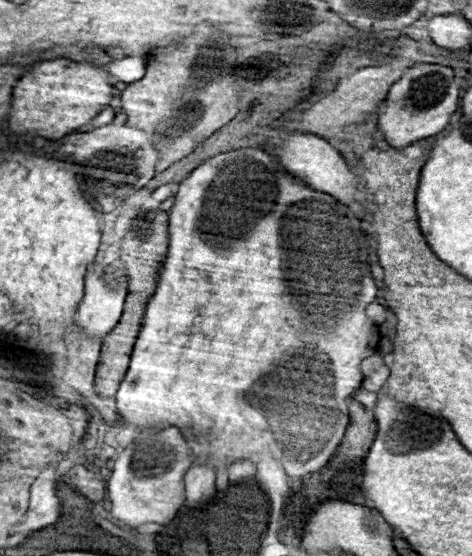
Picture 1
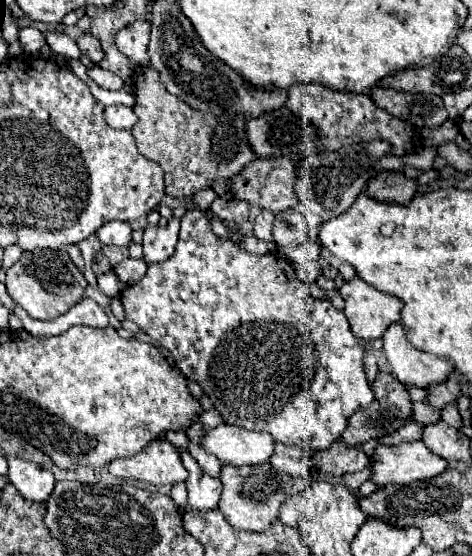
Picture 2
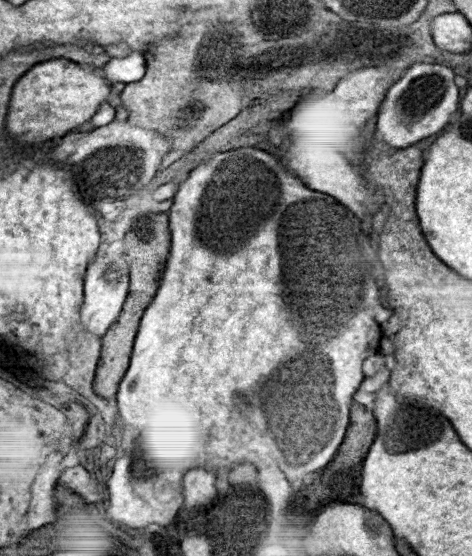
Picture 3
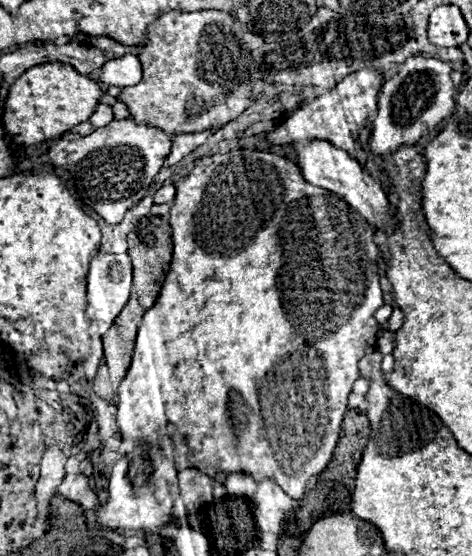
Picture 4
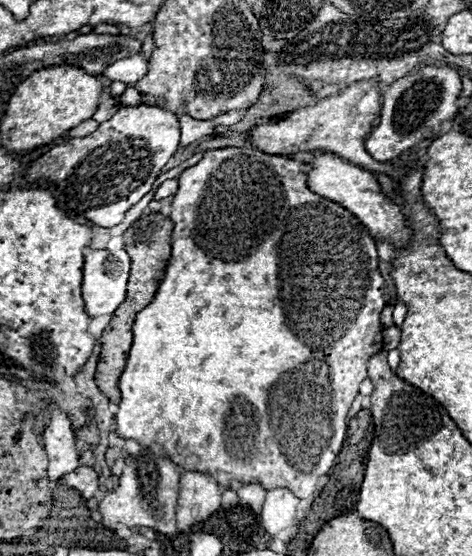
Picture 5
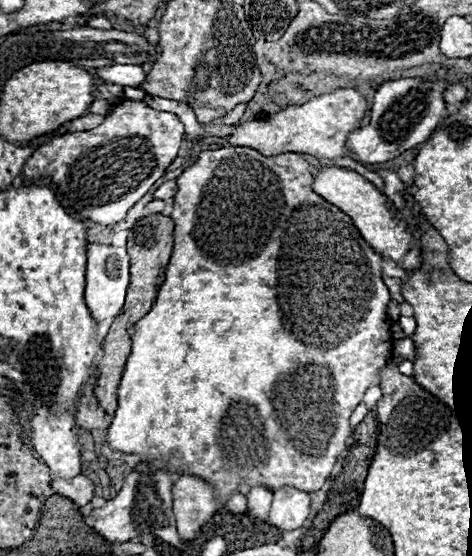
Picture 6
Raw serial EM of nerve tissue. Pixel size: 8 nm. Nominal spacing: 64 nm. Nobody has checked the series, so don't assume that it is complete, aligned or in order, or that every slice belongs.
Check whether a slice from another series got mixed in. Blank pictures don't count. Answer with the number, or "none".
2

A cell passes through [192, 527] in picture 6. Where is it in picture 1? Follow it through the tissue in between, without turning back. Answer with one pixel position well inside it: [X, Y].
[200, 486]

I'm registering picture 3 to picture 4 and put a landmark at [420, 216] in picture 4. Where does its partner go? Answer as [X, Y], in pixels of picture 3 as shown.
[415, 215]

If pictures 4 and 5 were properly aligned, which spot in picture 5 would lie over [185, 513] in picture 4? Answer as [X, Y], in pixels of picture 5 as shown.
[194, 514]

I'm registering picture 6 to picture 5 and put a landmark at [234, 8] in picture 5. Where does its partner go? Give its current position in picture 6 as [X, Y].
[227, 16]

